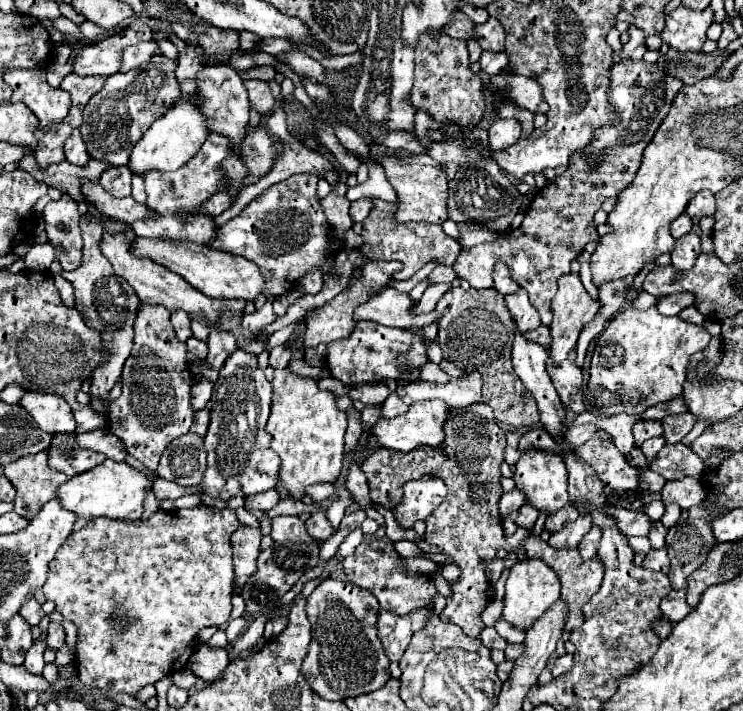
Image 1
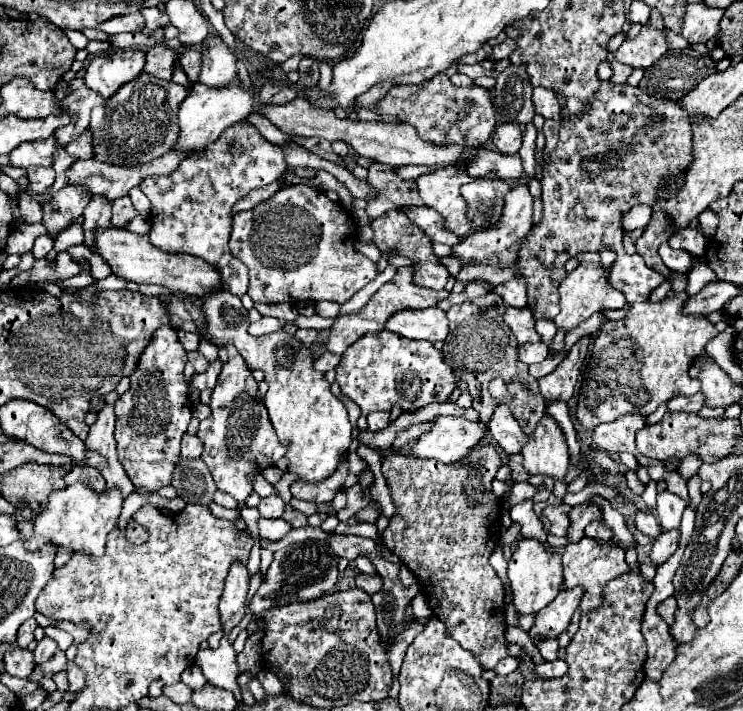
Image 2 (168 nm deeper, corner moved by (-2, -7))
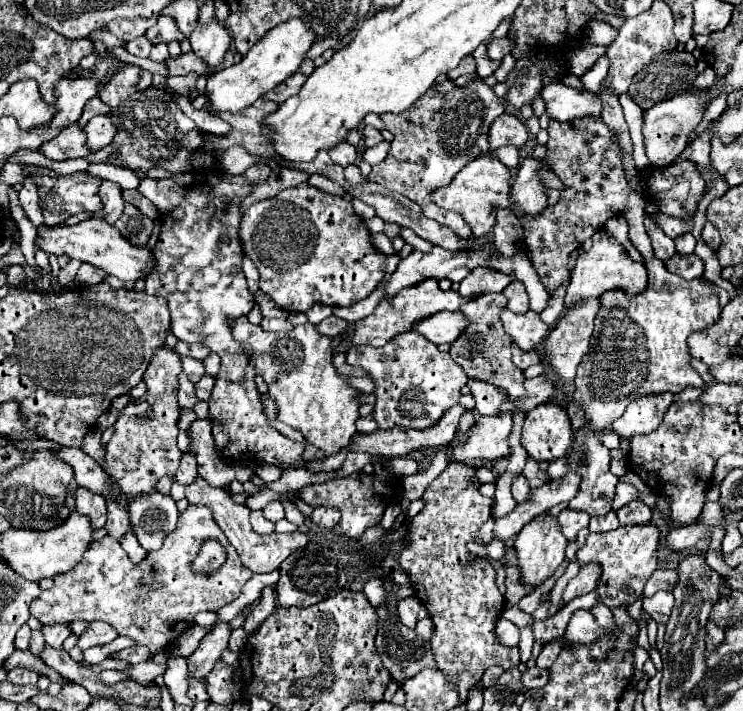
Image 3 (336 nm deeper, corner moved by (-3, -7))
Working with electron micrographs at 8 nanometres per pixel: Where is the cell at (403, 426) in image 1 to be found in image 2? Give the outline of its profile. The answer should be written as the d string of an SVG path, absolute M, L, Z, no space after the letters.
M437 417L429 433L423 433L413 445L413 455L419 459L437 459L441 463L455 463L463 459L473 447L477 447L487 435L487 427L481 421L469 421L465 417Z

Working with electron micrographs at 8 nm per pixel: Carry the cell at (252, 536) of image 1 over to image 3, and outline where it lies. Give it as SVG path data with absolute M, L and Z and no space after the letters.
M218 621L216 627L210 633L206 633L206 637L200 641L200 647L188 657L188 677L202 679L212 671L222 651L228 649L230 633L230 623L224 621Z

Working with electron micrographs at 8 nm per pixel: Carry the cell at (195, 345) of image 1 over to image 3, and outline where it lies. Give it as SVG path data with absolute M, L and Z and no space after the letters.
M182 357L182 367L184 367L184 371L192 383L198 383L204 375L204 363L196 361L192 357Z

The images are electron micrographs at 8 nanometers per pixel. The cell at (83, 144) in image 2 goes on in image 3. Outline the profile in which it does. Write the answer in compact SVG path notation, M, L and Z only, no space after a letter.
M98 115L98 117L92 117L92 121L88 121L88 125L84 127L84 133L86 133L86 145L94 153L112 143L116 127L112 125L110 115Z

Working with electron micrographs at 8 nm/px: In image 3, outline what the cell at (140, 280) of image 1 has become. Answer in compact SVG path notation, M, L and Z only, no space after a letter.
M240 317L236 321L228 321L234 339L242 343L244 353L250 359L250 365L256 369L256 375L260 375L268 383L268 395L276 403L278 419L286 425L300 431L306 439L306 443L314 445L324 453L324 457L338 453L342 447L346 447L356 433L356 419L358 419L358 403L354 401L354 389L344 383L344 379L336 373L332 365L332 347L330 339L320 335L314 325L298 325L288 333L268 333L260 329L258 325L252 325L248 317Z

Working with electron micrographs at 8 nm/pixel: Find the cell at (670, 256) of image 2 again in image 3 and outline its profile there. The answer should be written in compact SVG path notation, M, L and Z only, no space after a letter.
M646 215L646 231L648 231L648 237L652 241L652 249L654 249L654 255L662 261L668 261L676 255L676 249L674 249L674 241L660 229L652 223L652 219L648 219L650 215Z

